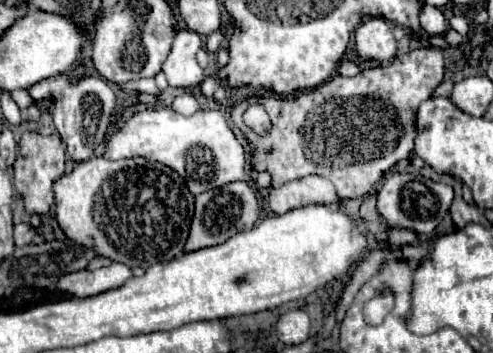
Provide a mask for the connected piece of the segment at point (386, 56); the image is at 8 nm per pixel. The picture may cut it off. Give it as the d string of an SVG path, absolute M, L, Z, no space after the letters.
M382 17L366 19L356 29L356 51L362 59L372 61L392 61L396 55L396 39L392 25Z

